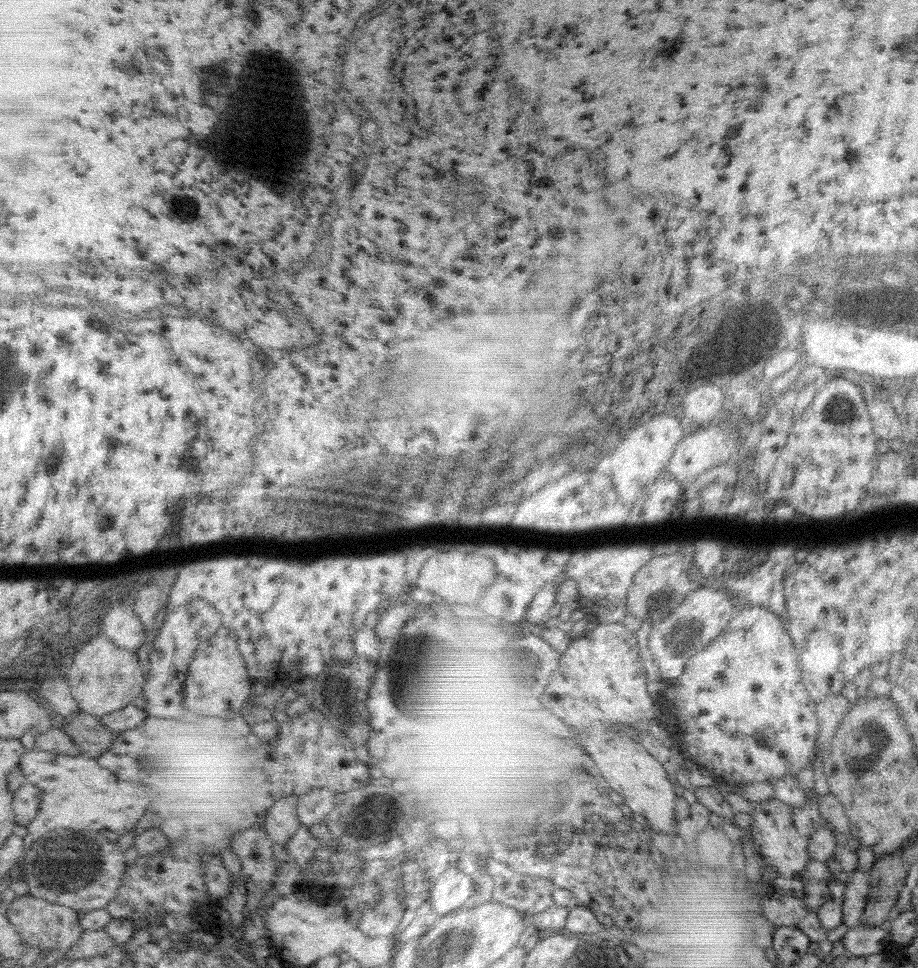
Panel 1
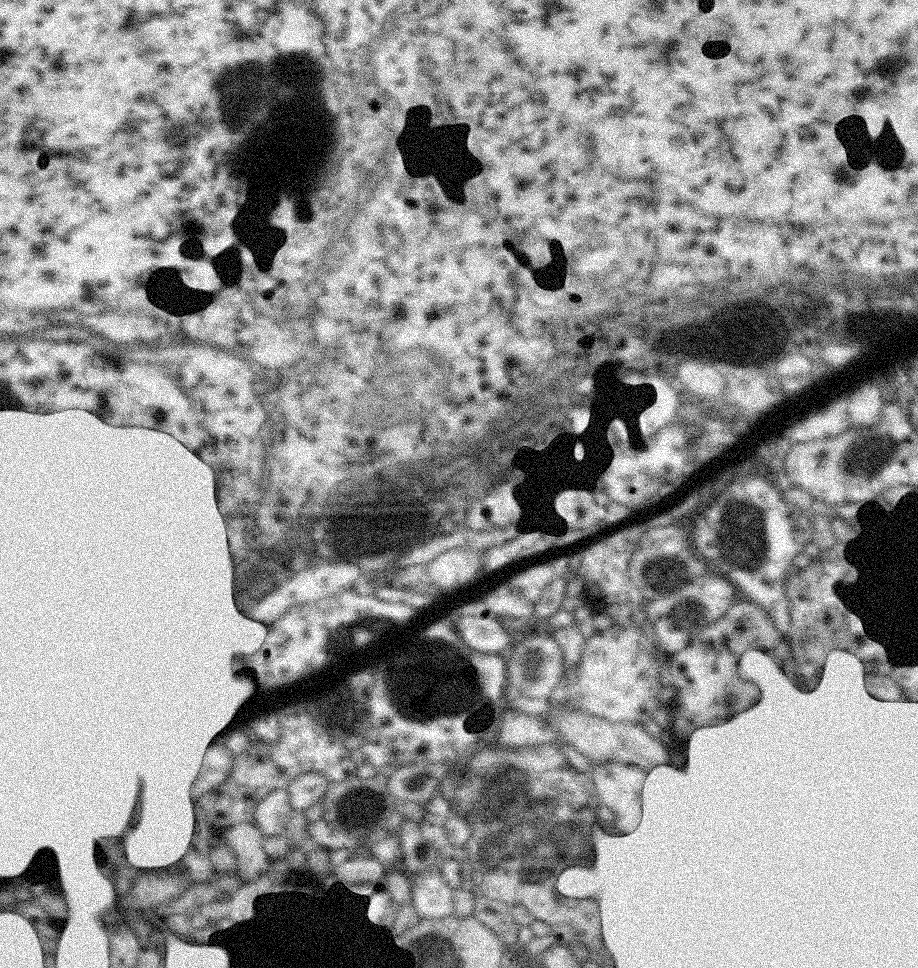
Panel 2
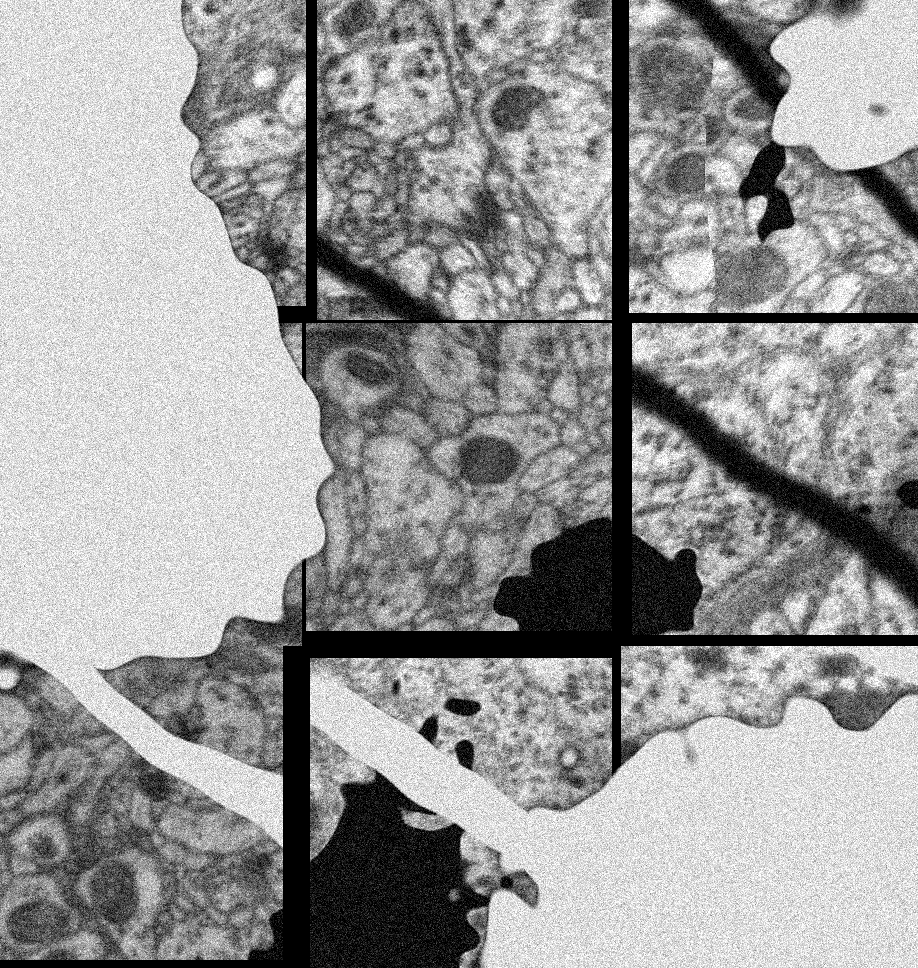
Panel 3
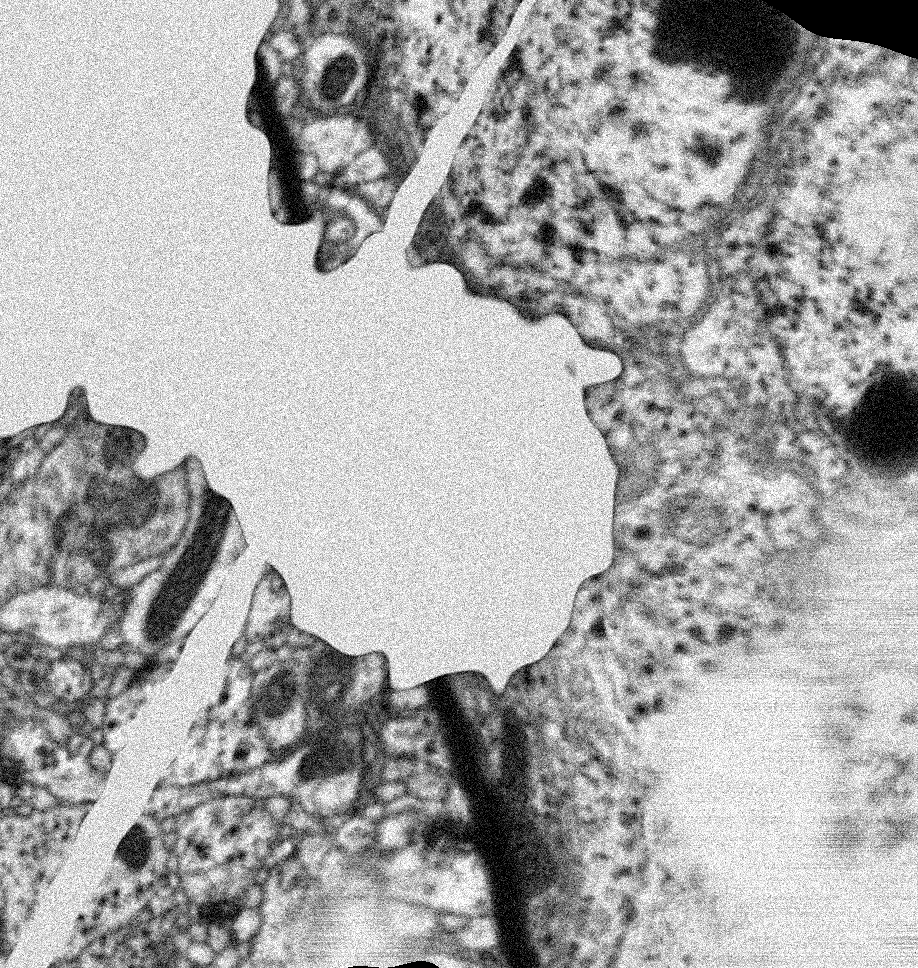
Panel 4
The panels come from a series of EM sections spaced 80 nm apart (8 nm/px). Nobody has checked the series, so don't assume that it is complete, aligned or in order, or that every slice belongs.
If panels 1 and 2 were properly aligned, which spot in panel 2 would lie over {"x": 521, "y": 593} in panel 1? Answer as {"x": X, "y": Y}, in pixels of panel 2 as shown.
{"x": 535, "y": 590}

